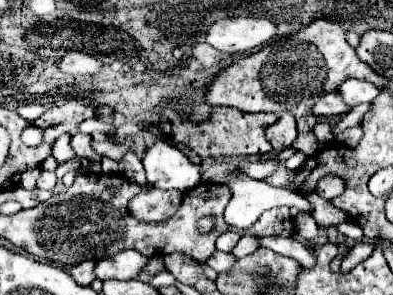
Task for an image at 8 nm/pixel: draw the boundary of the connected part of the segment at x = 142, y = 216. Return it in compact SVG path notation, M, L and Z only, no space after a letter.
M149 188L143 196L133 197L128 203L128 214L141 222L155 222L171 218L183 200L179 190L157 190Z

